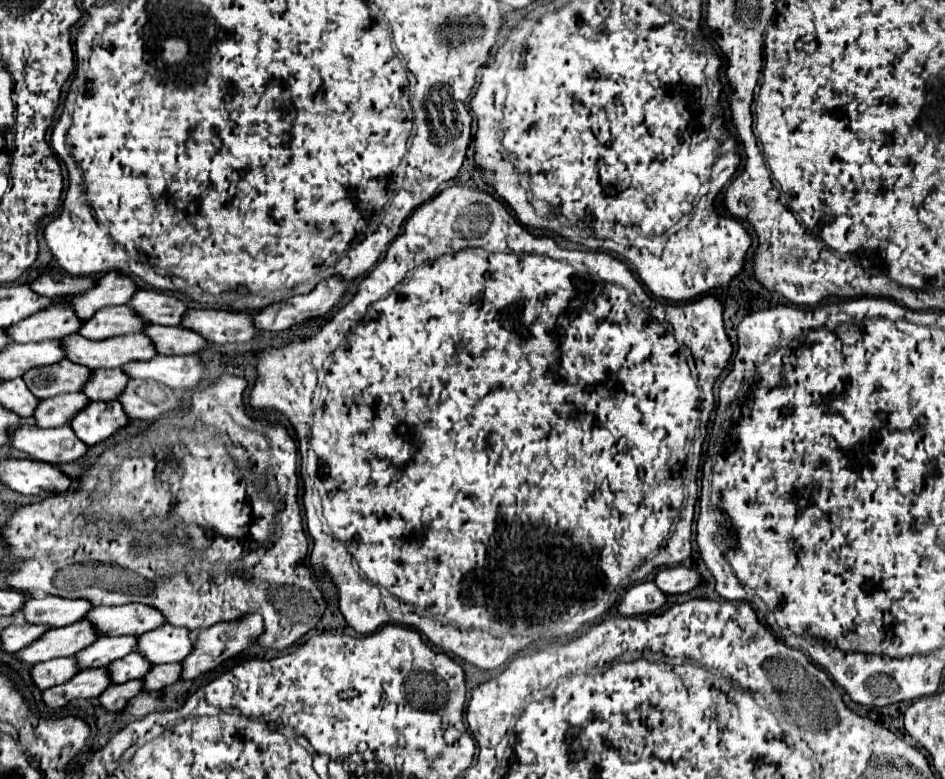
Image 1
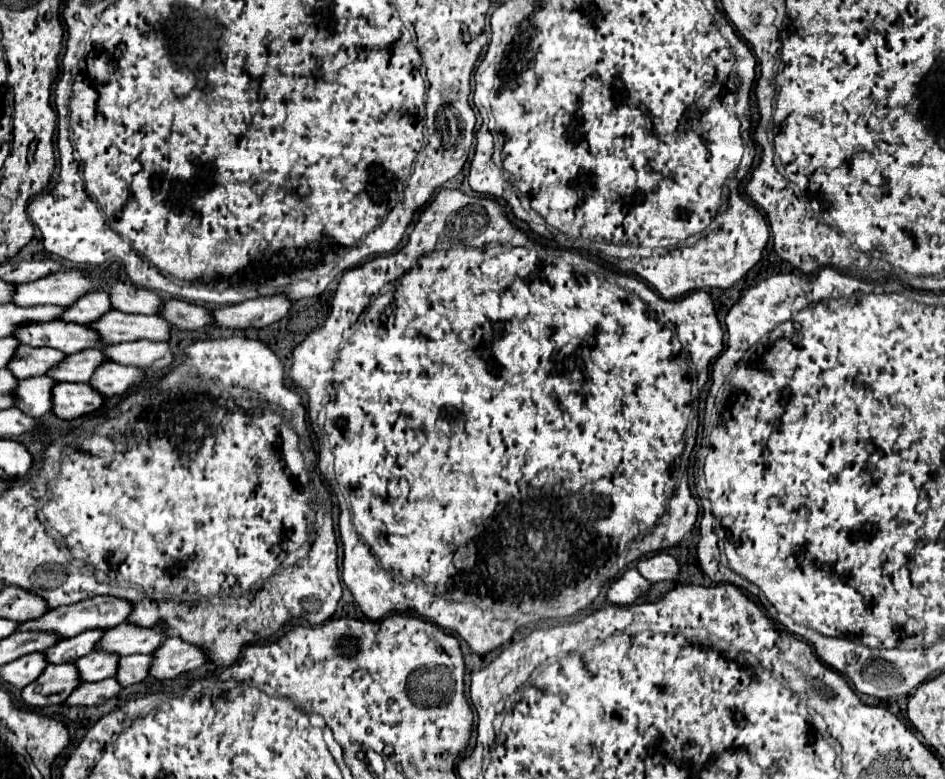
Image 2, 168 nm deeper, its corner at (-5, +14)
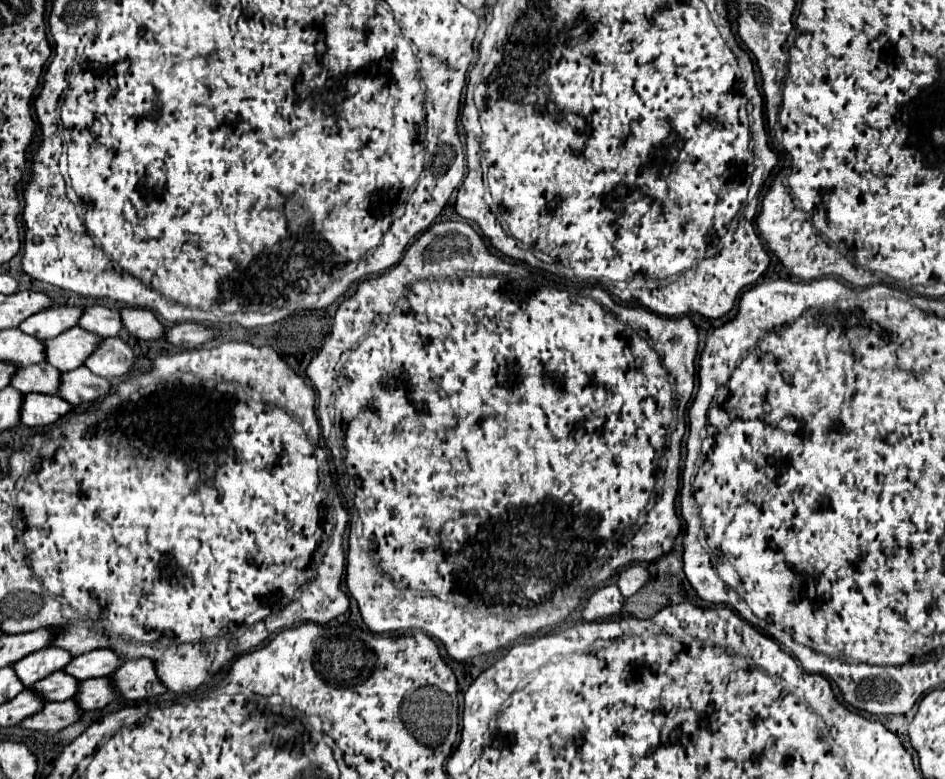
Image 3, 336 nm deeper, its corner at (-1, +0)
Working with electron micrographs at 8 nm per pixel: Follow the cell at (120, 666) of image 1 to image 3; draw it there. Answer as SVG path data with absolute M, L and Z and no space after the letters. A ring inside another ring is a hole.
M58 670L48 678L36 682L32 688L48 702L56 702L56 700L62 702L62 700L74 698L74 690L78 690L78 680L72 674Z

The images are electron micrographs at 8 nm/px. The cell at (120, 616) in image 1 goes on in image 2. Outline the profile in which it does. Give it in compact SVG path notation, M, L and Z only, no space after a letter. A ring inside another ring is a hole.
M96 596L96 598L88 598L88 600L76 602L76 604L70 604L70 606L62 606L62 608L50 610L50 612L42 614L36 620L22 622L18 626L18 632L20 630L32 630L32 632L40 630L40 632L52 632L52 634L56 634L56 636L62 638L62 636L76 636L78 632L96 630L96 628L108 630L108 628L114 628L116 624L122 624L126 620L128 610L130 610L130 606L124 600L114 600L110 596Z

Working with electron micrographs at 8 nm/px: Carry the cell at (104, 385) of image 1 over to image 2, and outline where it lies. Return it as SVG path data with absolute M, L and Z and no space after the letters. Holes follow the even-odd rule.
M88 348L76 354L68 354L62 362L58 362L54 368L46 372L56 382L86 382L90 380L90 372L94 372L94 366L102 364L106 360L100 350Z

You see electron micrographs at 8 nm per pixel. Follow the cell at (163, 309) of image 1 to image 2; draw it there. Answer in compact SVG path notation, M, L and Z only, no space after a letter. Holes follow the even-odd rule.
M118 282L110 288L112 310L128 312L128 314L154 314L154 308L162 302L156 292L136 288L130 282Z

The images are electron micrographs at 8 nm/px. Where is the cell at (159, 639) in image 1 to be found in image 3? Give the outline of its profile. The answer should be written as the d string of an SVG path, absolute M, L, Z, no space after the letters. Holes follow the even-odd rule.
M92 650L88 654L76 656L70 666L64 668L64 672L72 674L78 680L88 680L88 678L100 678L100 676L110 676L118 666L122 666L124 658L118 658L114 650Z

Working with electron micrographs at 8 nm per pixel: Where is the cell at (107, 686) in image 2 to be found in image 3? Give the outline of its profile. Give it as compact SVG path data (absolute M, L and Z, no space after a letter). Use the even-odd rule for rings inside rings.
M74 700L66 702L50 702L44 706L42 712L26 718L22 722L28 730L40 730L40 732L58 732L82 718L82 710L74 706Z

